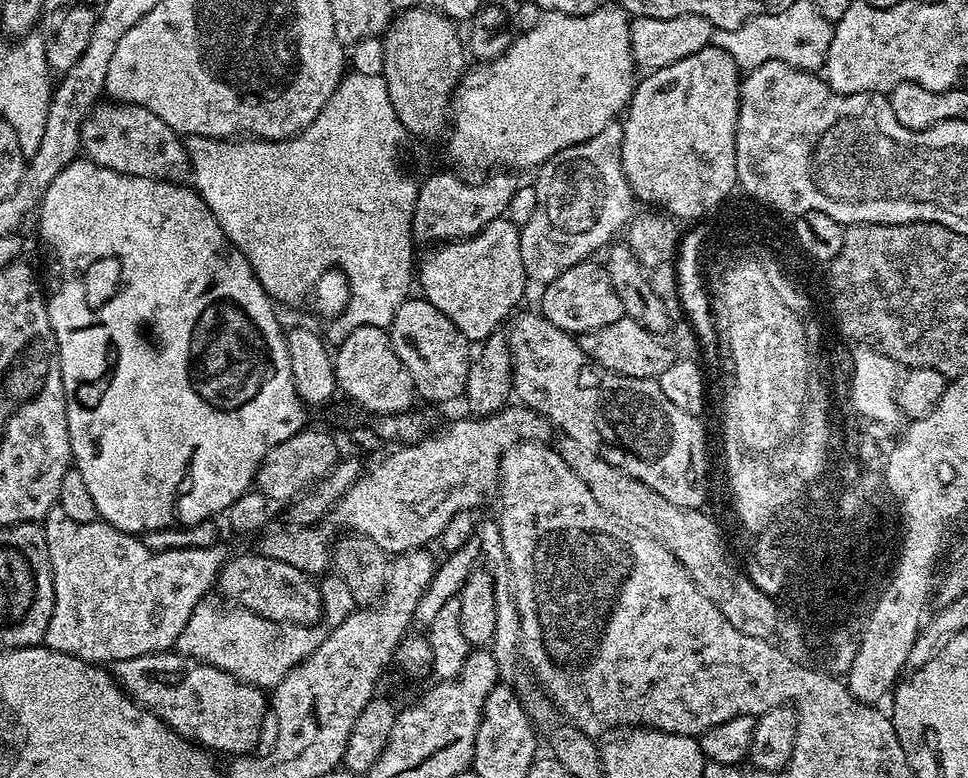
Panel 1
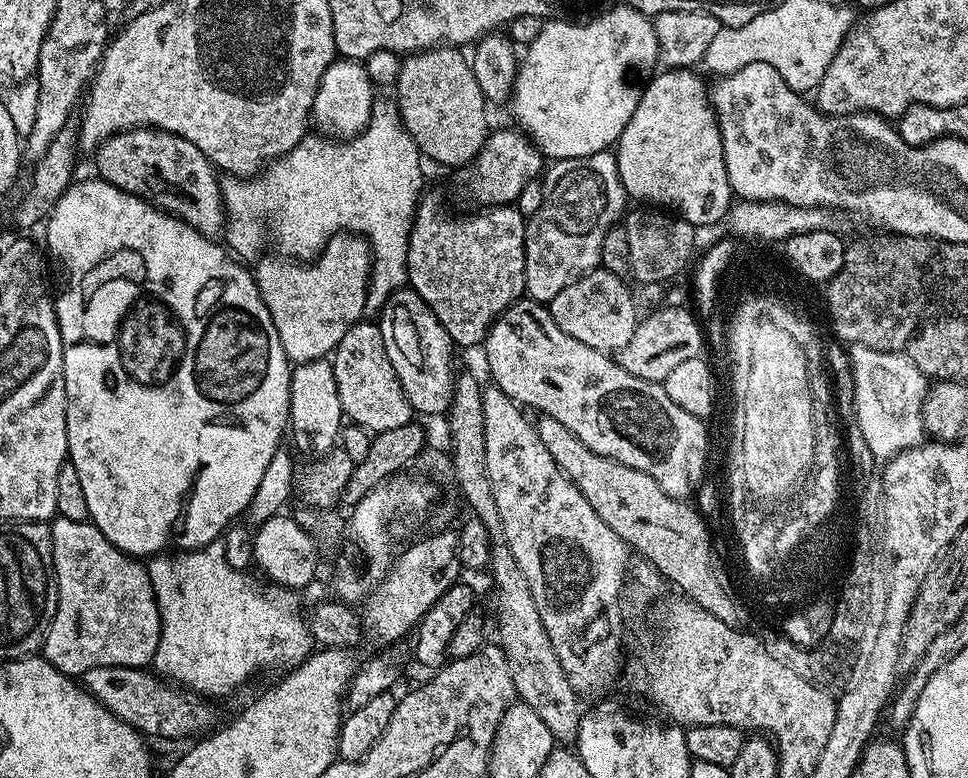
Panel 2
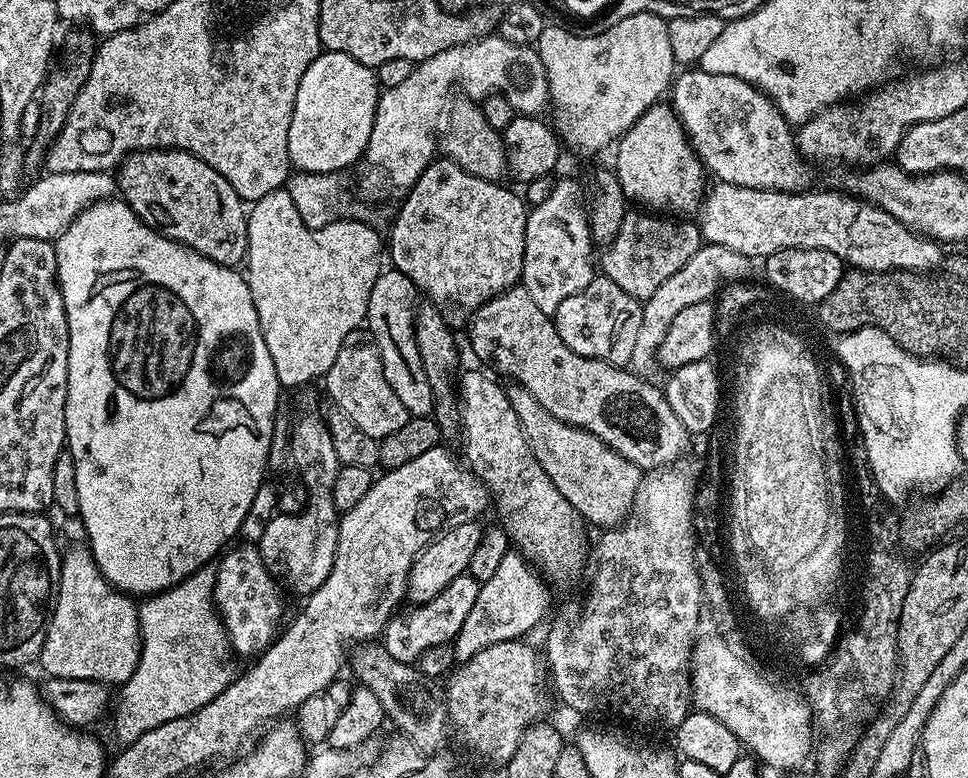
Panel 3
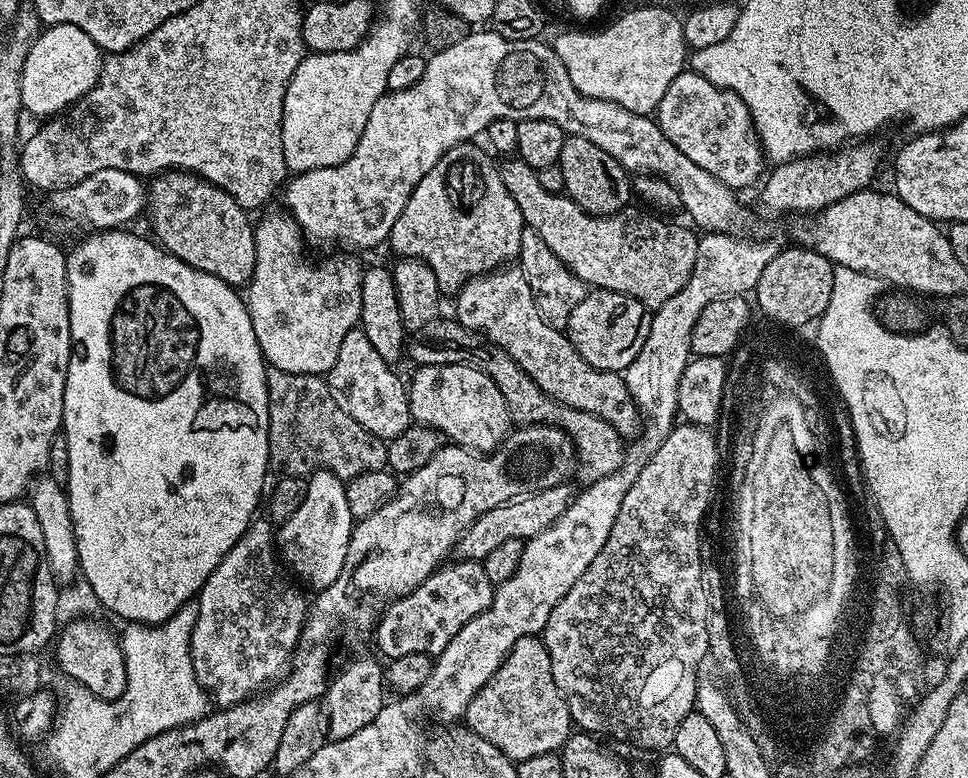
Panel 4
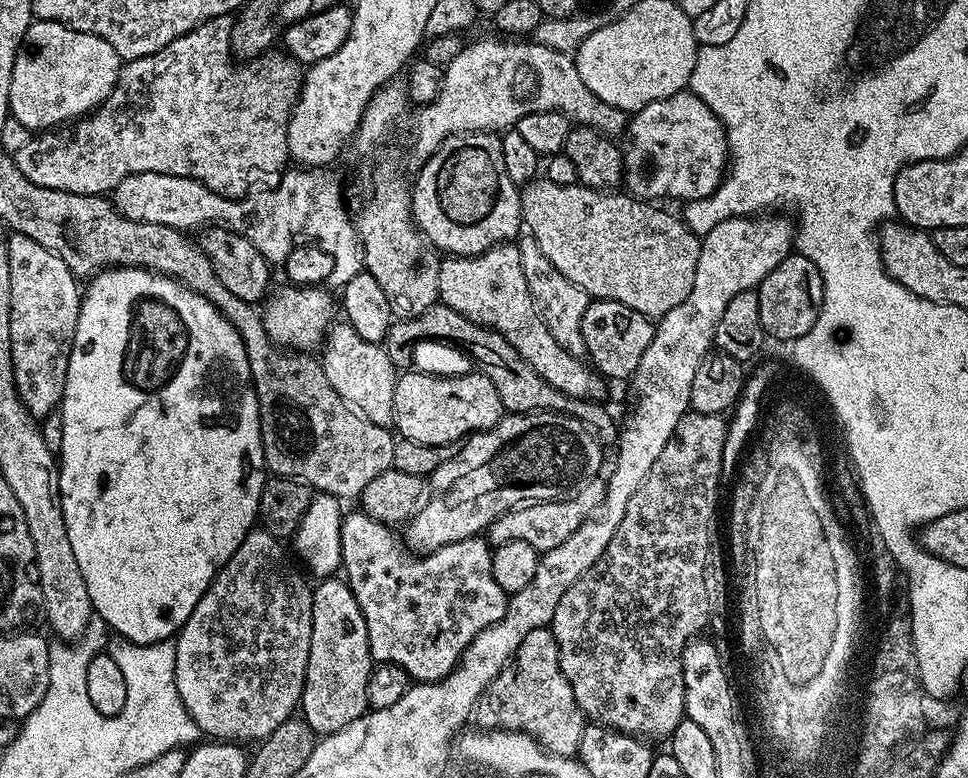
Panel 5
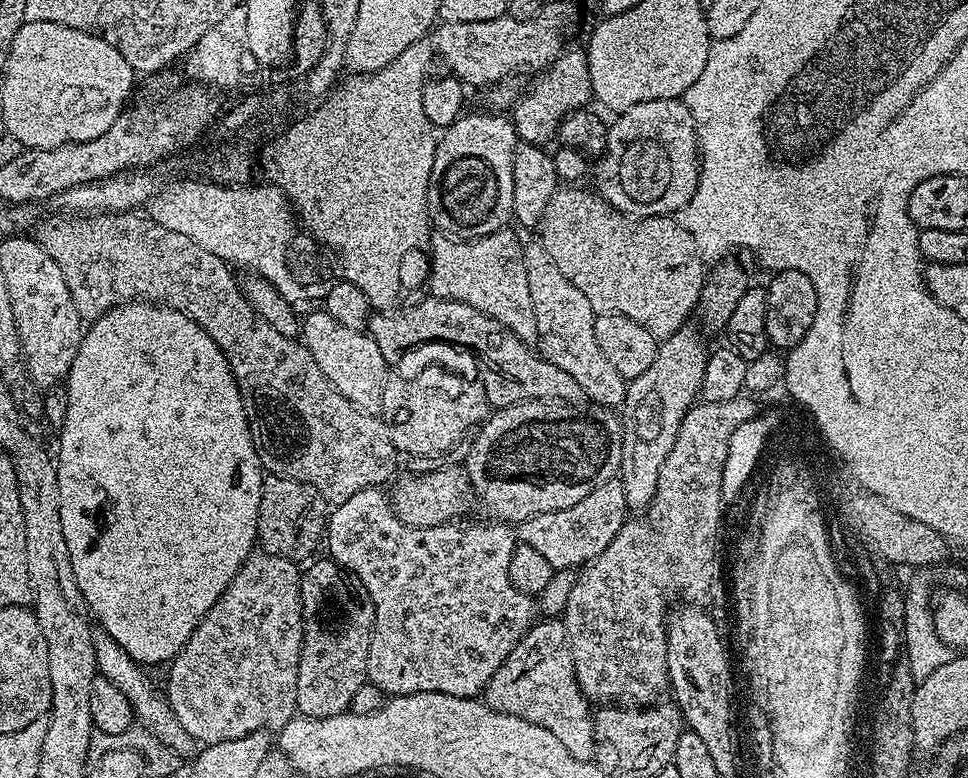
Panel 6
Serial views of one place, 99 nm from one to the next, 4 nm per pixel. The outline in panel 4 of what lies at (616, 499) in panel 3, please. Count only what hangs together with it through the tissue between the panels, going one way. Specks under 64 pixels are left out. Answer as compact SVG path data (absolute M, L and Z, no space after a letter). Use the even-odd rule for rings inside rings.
M455 319L435 320L413 340L416 341L407 345L406 352L409 357L412 355L417 360L417 365L473 364L475 368L482 370L482 374L486 374L486 378L490 378L490 382L494 382L494 386L502 390L502 398L506 398L506 410L513 425L549 424L563 430L572 440L574 456L578 461L574 468L575 475L580 475L585 485L614 474L614 470L622 466L626 440L618 434L618 430L614 430L614 426L610 426L610 422L594 414L586 414L586 410L574 410L574 406L566 406L552 400L550 394L543 392L538 382L534 382L534 378L530 378L530 374L526 374L526 370L522 370L522 366L518 366L518 362L514 362L510 354L506 354L506 350L489 344L487 340L473 334L470 329L457 324Z

